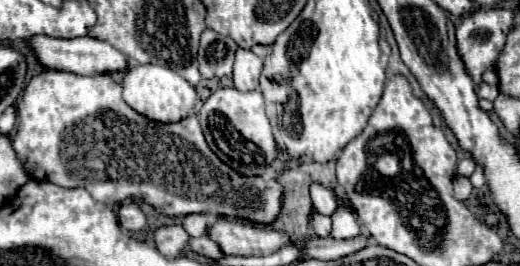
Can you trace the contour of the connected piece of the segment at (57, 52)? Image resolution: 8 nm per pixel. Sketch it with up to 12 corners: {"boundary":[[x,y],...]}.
{"boundary":[[32,36],[52,70],[92,76],[128,68],[122,52],[92,36]]}

